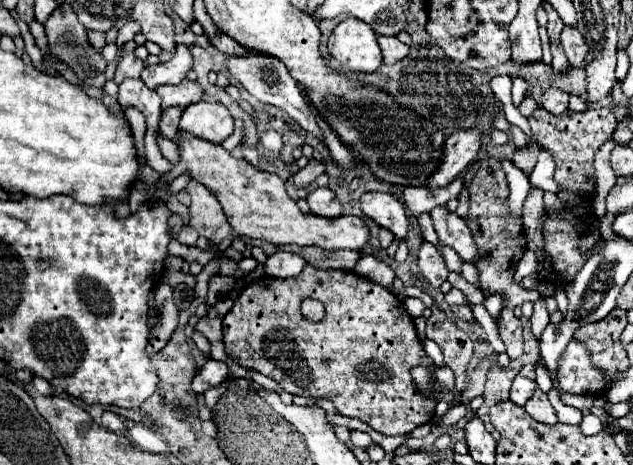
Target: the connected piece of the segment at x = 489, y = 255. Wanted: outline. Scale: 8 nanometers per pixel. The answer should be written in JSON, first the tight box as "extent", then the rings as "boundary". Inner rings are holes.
{"extent":[466,157,540,359],"boundary":[[[486,157],[480,161],[480,167],[468,187],[470,191],[470,209],[466,217],[466,225],[470,227],[474,235],[474,243],[478,247],[478,261],[476,269],[480,273],[480,289],[490,295],[500,295],[502,297],[502,315],[498,321],[498,331],[500,339],[506,345],[506,353],[510,359],[516,359],[522,355],[522,323],[514,315],[514,307],[520,307],[525,302],[536,302],[540,297],[538,291],[528,291],[522,289],[514,283],[514,271],[516,263],[526,251],[524,245],[524,227],[520,219],[514,219],[510,211],[506,209],[506,179],[500,163],[492,157]]]}

